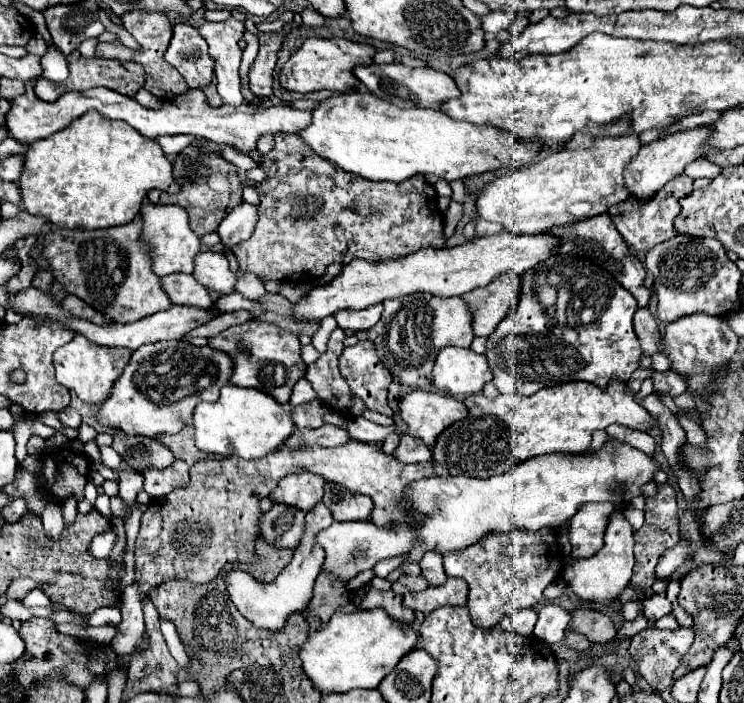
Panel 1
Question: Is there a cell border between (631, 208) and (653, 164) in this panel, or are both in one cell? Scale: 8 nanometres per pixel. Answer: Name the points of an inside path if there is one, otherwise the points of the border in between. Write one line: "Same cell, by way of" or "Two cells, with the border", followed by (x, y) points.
Two cells, with the border (631, 196), (638, 197), (640, 201), (647, 201), (662, 189), (668, 181), (684, 174)

